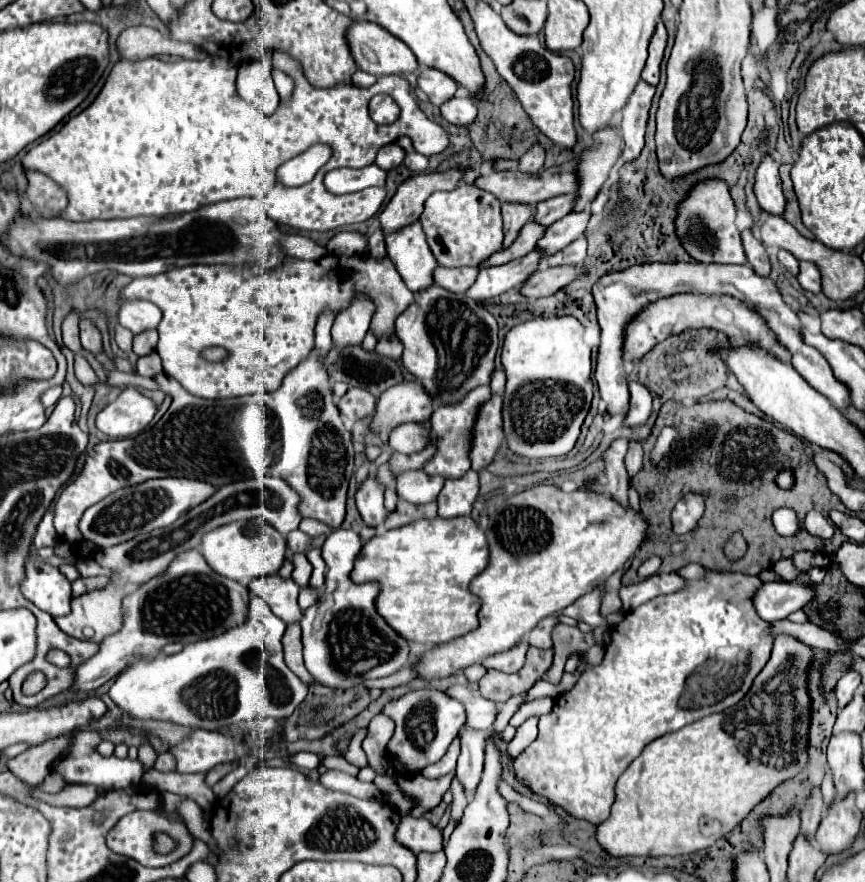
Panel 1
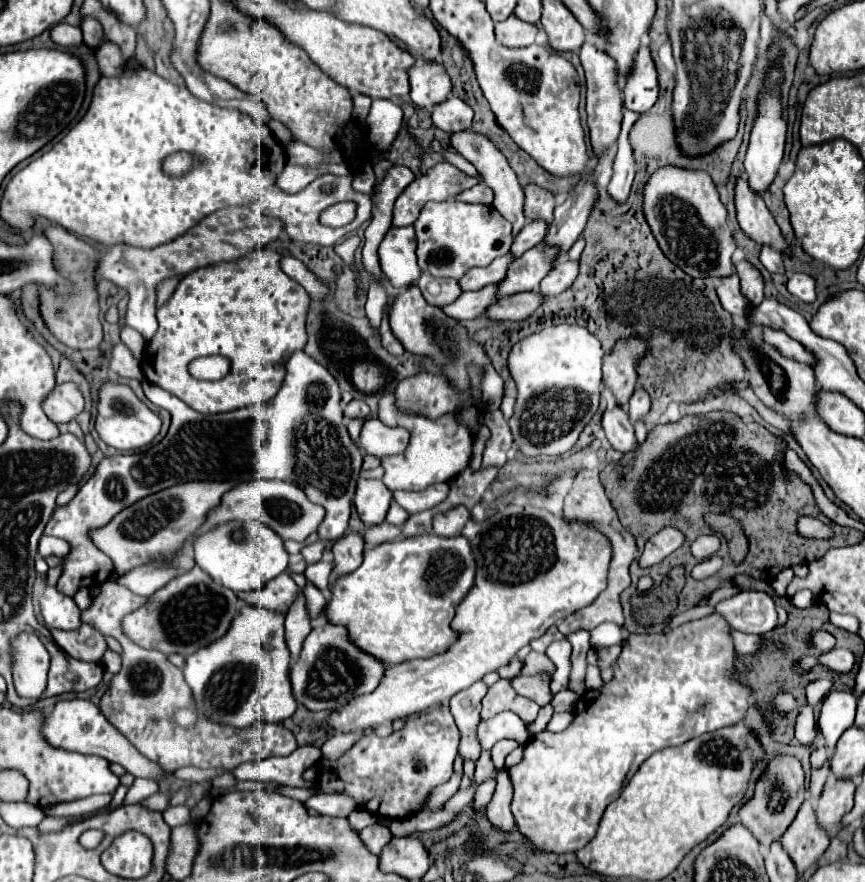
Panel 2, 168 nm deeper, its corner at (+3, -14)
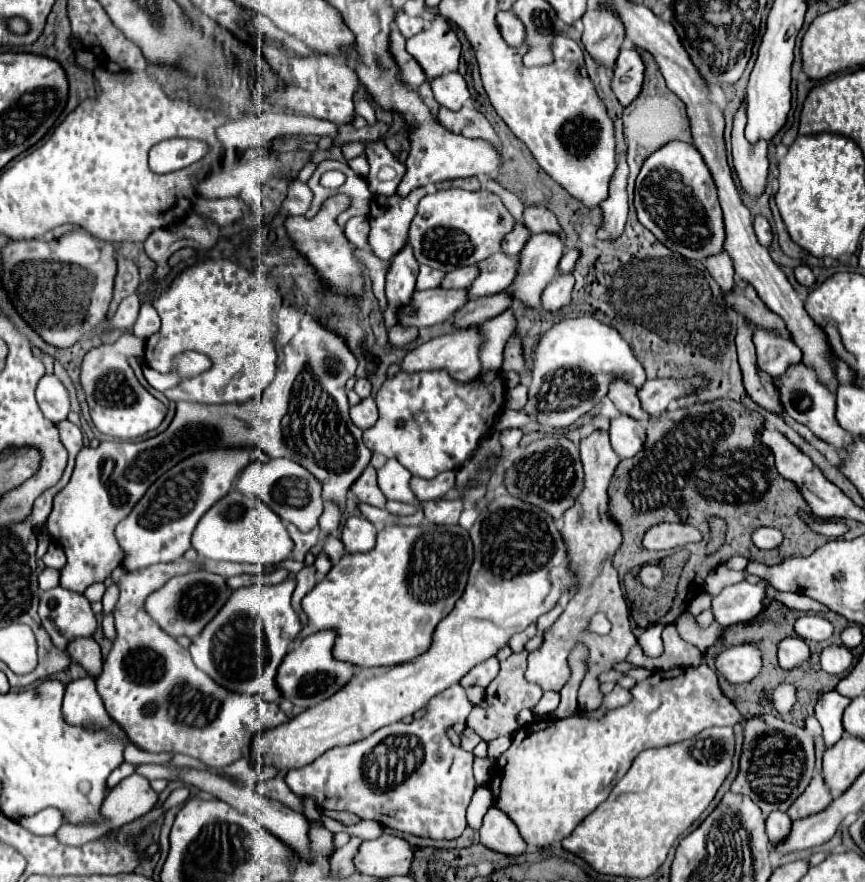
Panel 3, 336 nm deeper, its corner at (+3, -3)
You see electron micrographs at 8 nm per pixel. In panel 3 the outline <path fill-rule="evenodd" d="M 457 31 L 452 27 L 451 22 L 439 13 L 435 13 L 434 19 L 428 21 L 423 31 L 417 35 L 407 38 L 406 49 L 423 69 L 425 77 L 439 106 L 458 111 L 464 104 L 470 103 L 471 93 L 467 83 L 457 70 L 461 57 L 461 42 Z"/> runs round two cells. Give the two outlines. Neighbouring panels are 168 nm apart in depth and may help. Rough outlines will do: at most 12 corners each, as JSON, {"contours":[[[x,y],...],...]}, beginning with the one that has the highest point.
{"contours":[[[439,13],[406,49],[427,80],[458,70],[461,42]],[[457,70],[429,80],[439,106],[458,111],[471,93]]]}

